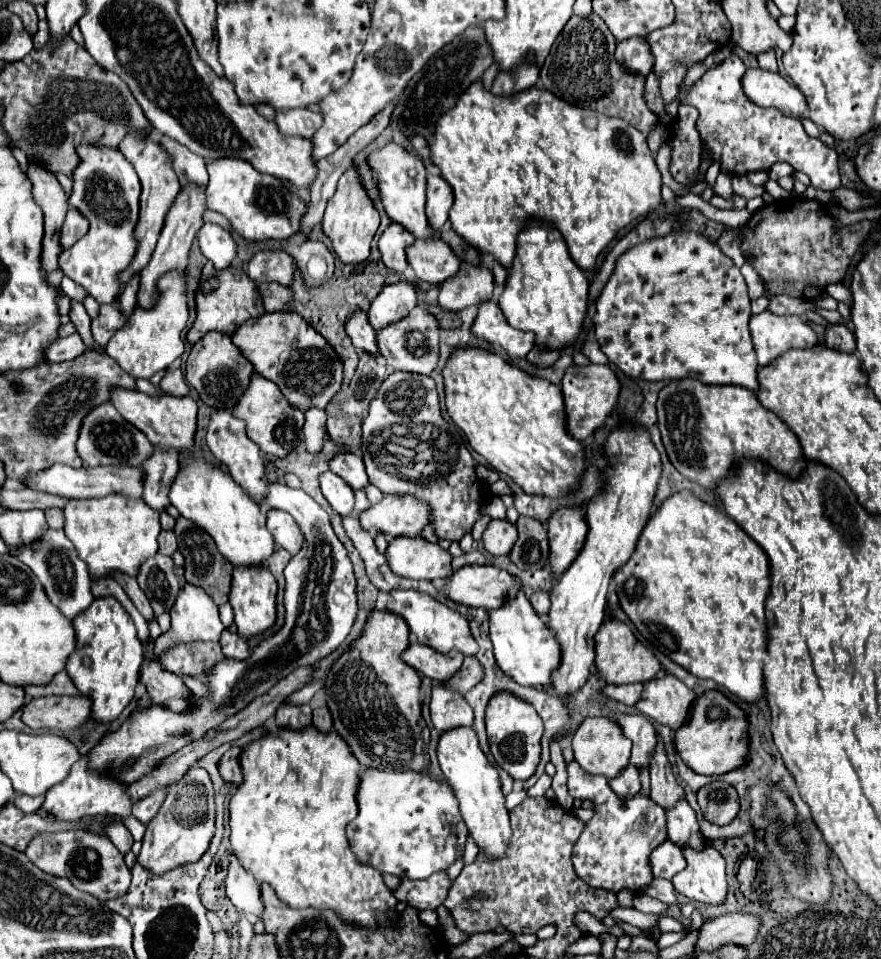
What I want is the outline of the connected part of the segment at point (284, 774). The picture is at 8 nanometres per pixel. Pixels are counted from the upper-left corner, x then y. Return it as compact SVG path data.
M314 724L302 730L266 730L258 740L242 748L240 768L244 780L228 804L230 844L232 850L238 852L244 868L248 868L258 882L268 882L278 898L292 904L292 908L330 908L336 910L342 920L358 926L390 924L398 918L394 910L398 900L384 884L382 874L358 862L346 838L348 822L358 814L356 794L362 782L362 766L336 730L322 732Z

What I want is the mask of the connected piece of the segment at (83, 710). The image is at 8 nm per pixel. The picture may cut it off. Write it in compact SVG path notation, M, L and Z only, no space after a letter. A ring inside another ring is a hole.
M48 696L34 698L24 706L22 722L32 730L76 730L90 718L90 698L86 696Z

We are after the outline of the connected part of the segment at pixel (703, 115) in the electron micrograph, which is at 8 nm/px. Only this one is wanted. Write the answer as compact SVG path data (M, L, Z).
M730 54L726 60L712 66L688 92L678 94L682 104L692 104L700 112L696 128L706 154L720 160L722 172L728 174L748 174L768 170L774 162L788 162L794 170L808 174L812 186L822 190L840 188L836 150L826 146L820 138L808 136L800 120L784 116L776 108L762 108L746 100L740 84L742 72L746 72L742 60L736 54Z

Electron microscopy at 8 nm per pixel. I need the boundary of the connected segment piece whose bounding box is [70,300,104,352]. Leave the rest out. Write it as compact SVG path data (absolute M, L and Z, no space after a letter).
M72 300L72 308L70 308L70 320L72 320L72 324L76 326L78 334L82 336L82 340L86 342L86 346L88 346L88 348L104 352L104 348L96 346L96 344L90 340L90 316L86 314L84 306L82 306L80 302L76 302L76 300Z

